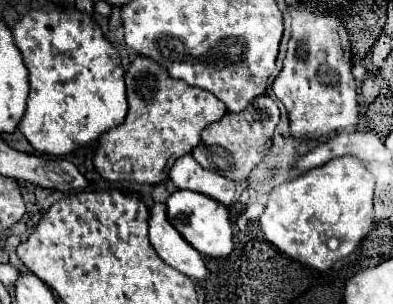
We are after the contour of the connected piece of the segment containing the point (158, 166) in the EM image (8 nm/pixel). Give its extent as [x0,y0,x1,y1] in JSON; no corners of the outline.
[93,57,225,185]

